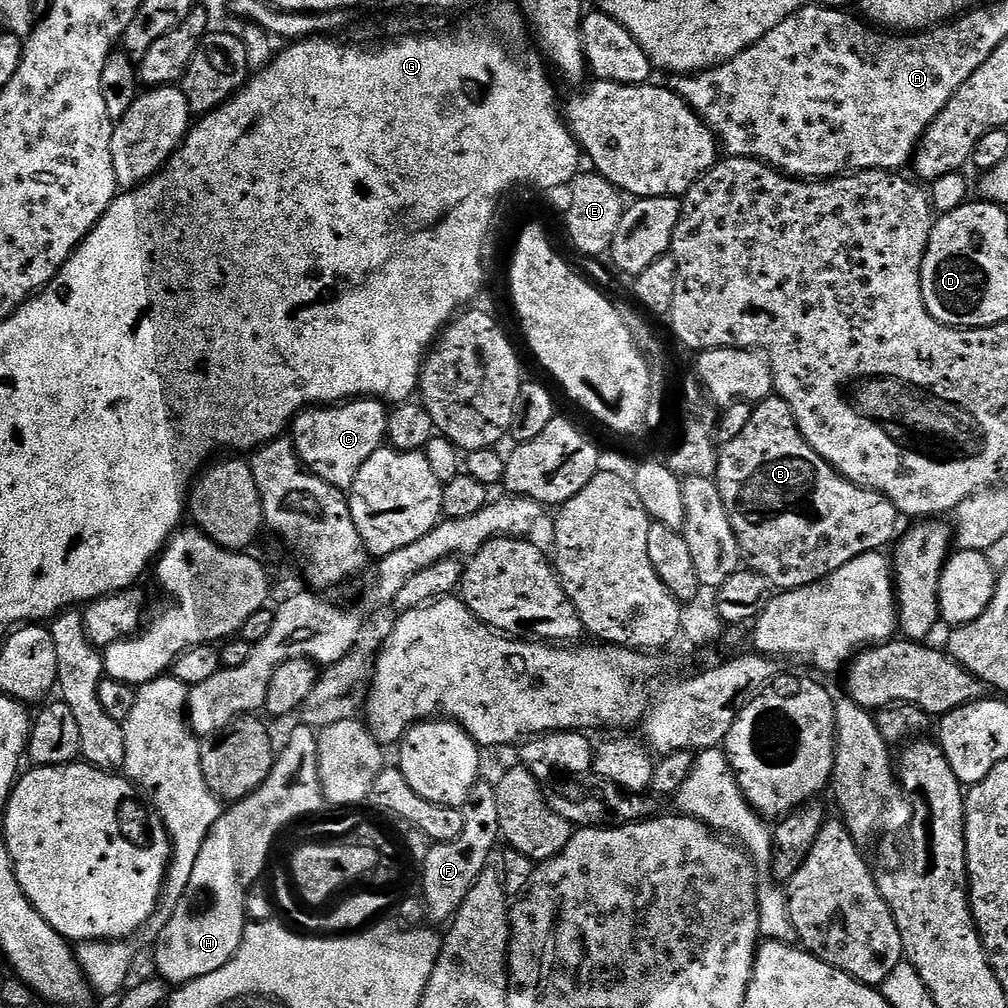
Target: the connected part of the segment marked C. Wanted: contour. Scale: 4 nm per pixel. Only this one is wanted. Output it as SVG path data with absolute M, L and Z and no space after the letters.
M357 398L331 406L313 406L299 412L290 425L290 441L297 458L309 472L347 490L352 487L358 470L366 466L366 458L382 447L386 440L389 409L383 400Z

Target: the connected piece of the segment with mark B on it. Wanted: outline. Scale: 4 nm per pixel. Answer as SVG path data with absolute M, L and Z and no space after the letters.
M769 398L759 401L753 407L750 422L746 422L746 430L742 430L742 434L738 434L738 438L734 438L734 442L723 445L718 453L719 460L717 462L717 472L714 479L722 496L722 502L724 503L726 514L730 520L730 526L736 535L743 563L746 565L747 571L762 574L762 578L766 578L773 589L787 590L790 588L810 586L814 582L818 582L822 578L834 574L834 570L838 570L850 562L851 559L858 558L862 554L870 554L871 552L879 552L887 549L887 544L889 543L889 547L897 539L898 531L896 532L896 520L898 521L898 513L896 507L882 493L870 492L867 488L860 488L856 484L850 483L839 472L835 472L804 441L802 434L796 428L796 422L792 418L792 412L789 411L784 401L779 398Z

